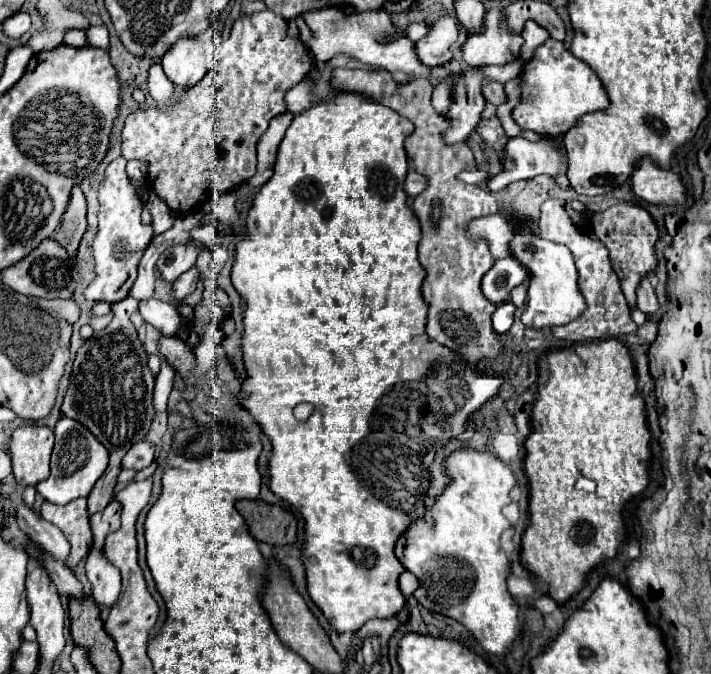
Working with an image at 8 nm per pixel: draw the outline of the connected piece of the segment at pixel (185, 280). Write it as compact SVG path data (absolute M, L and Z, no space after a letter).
M191 268L191 272L185 272L183 276L179 276L175 282L173 282L173 288L171 288L171 298L175 302L181 302L187 294L191 294L195 290L195 284L199 280L199 270L197 268Z

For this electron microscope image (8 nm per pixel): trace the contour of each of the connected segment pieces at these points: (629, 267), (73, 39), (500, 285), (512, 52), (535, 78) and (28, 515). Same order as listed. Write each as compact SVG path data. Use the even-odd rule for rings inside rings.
M615 204L611 208L607 208L605 212L595 212L591 216L593 220L593 230L597 234L597 238L603 242L603 246L609 250L611 256L611 264L621 280L621 288L623 294L629 302L629 306L635 304L635 290L639 286L639 282L657 270L657 256L655 256L655 244L661 238L661 232L655 224L655 220L651 218L651 214L647 210L643 210L641 206L633 206L633 204Z
M75 28L65 30L65 34L63 34L63 44L75 46L75 48L85 48L85 46L89 46L89 44L87 44L87 34L85 34L83 30L75 30Z
M505 258L497 260L493 268L483 276L481 288L483 294L493 302L501 304L509 298L511 290L521 284L527 276L526 268L521 265L515 258Z
M491 8L485 14L485 30L471 34L463 44L463 60L471 68L505 66L519 58L523 38L509 34L501 8Z
M547 40L537 48L535 56L525 64L521 104L513 110L513 120L523 128L537 132L541 136L563 136L567 134L579 118L591 112L601 112L609 106L609 96L597 78L597 74L575 58L563 42Z
M25 504L17 508L17 524L23 528L25 534L31 536L33 542L37 542L47 554L51 554L55 560L67 566L67 558L71 552L71 546L67 538L49 522L45 522L37 512L29 510Z

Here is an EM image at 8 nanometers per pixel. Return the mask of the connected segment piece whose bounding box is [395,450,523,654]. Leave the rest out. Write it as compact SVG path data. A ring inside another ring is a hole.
M457 450L455 454L451 454L445 462L445 472L451 476L451 484L437 498L435 506L427 510L425 518L413 522L397 540L395 554L401 564L421 582L413 594L419 604L429 608L431 612L443 612L459 620L487 652L507 654L513 648L515 638L523 630L523 624L519 620L519 606L507 590L511 562L501 548L501 536L505 530L511 528L511 522L503 516L503 506L513 502L511 490L517 486L515 474L493 454L475 450Z

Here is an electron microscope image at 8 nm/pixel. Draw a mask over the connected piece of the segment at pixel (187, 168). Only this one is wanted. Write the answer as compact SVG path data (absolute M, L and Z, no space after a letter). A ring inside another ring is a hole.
M263 10L263 12L255 12L255 14L241 14L241 16L233 22L231 36L229 36L225 42L221 42L221 44L217 46L215 58L217 58L217 66L215 66L213 70L209 70L209 72L205 74L205 78L203 78L199 84L195 84L193 88L189 88L181 100L176 103L171 103L169 108L165 108L165 110L161 110L161 108L135 110L135 112L129 114L129 118L125 120L123 144L121 144L121 150L123 150L123 152L121 152L121 156L123 156L125 160L139 158L139 160L147 160L147 162L149 162L149 176L147 176L149 184L151 184L153 190L167 202L167 206L173 208L175 212L189 212L189 210L193 210L199 202L204 203L213 192L226 193L236 190L241 184L245 184L251 176L255 176L255 172L257 172L257 142L259 142L259 138L267 132L271 118L281 116L281 114L287 112L287 104L285 104L285 94L287 94L287 90L289 90L291 86L299 84L299 82L307 76L307 72L313 68L313 60L311 60L311 54L309 54L309 50L305 48L305 44L303 44L301 40L297 40L297 38L291 38L291 36L287 34L287 22L285 22L285 18L279 16L279 14L275 14L275 12L271 12L271 10Z

